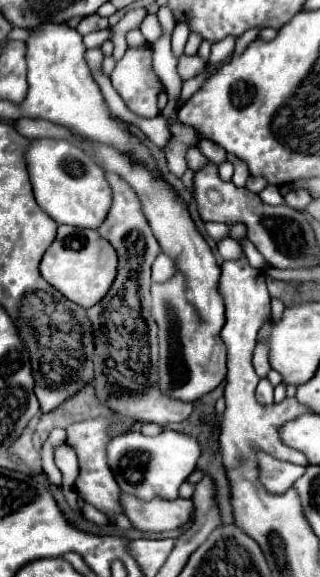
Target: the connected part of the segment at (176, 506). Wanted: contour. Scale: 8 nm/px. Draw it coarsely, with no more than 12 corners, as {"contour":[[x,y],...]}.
{"contour":[[119,497],[141,531],[169,531],[189,521],[191,499]]}

